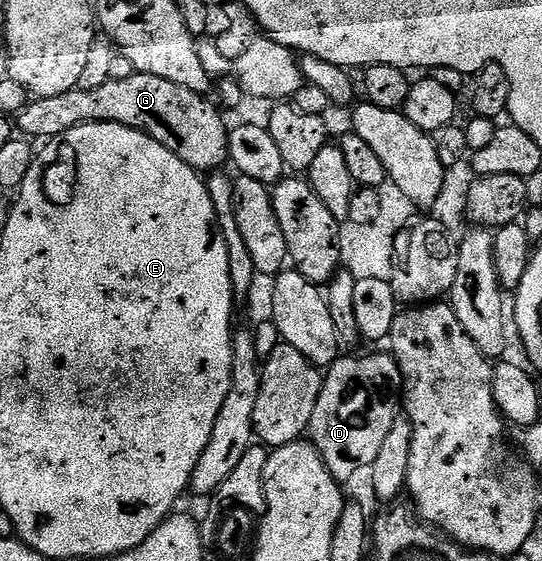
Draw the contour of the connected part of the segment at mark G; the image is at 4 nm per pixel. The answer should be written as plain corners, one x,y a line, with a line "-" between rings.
135,73
123,79
111,77
104,85
100,85
91,91
75,89
59,95
44,95
34,97
16,115
16,127
23,136
46,135
53,137
62,135
68,129
72,129
81,123
105,121
108,123
120,123
125,127
134,127
138,131
144,131
156,141
160,141
176,157
180,157
187,165
193,167
199,173
213,173
223,166
230,158
230,131
222,120
223,112
217,106
206,100
207,96
200,91
193,91
176,81
170,81
159,75

